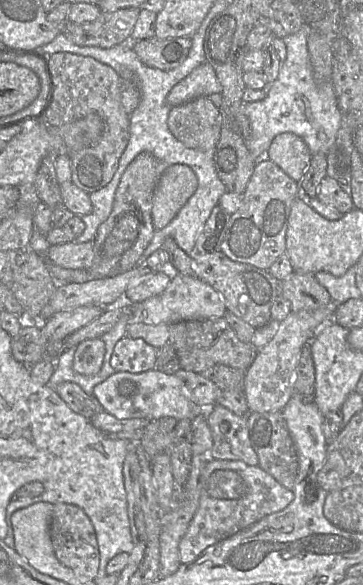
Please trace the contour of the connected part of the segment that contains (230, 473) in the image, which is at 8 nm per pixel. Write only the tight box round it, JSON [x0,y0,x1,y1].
[179,458,293,564]

